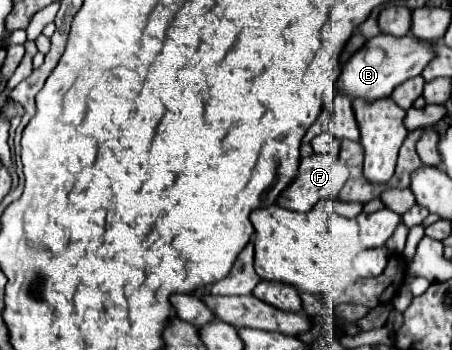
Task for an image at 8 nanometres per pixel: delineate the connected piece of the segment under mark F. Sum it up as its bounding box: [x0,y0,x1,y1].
[277,155,349,211]

